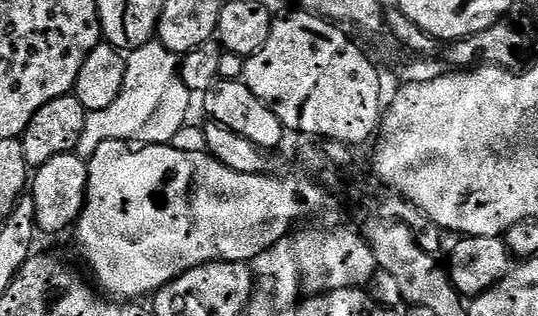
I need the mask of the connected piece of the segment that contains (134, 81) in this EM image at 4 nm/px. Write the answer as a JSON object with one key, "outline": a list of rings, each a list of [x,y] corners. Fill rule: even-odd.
{"outline":[[[151,40],[129,51],[124,72],[124,88],[120,96],[103,110],[91,110],[86,116],[86,127],[78,141],[77,153],[89,159],[108,140],[127,144],[149,144],[161,146],[172,143],[180,152],[203,152],[206,150],[206,137],[201,128],[182,130],[186,113],[190,110],[192,95],[189,88],[180,80],[178,71],[179,55],[173,54],[162,43]]]}

